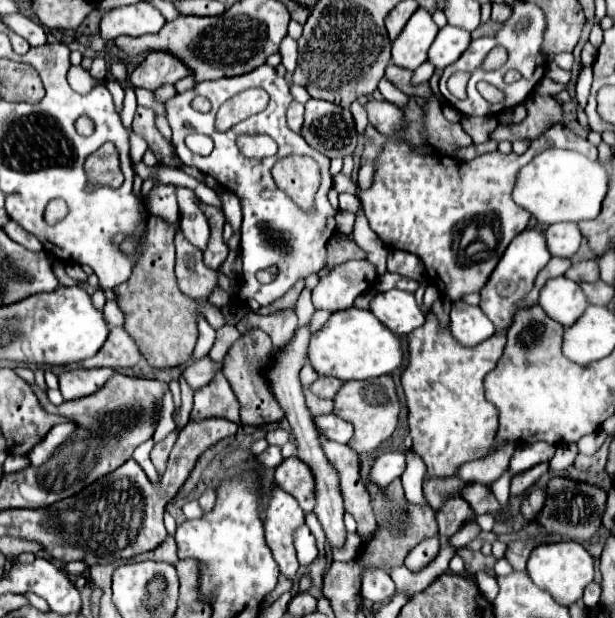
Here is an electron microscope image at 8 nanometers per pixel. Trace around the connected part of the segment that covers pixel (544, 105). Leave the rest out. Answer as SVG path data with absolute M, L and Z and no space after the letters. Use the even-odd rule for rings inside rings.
M537 91L525 101L527 117L519 125L497 125L489 139L499 141L517 141L517 139L537 139L549 127L549 121L561 123L563 109L553 97L541 97Z

